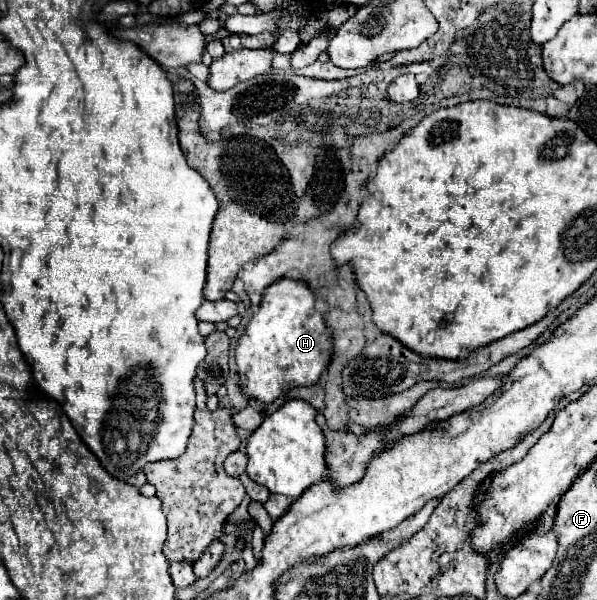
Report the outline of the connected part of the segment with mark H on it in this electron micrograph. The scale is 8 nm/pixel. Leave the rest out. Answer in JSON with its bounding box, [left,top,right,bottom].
[237,278,333,402]

